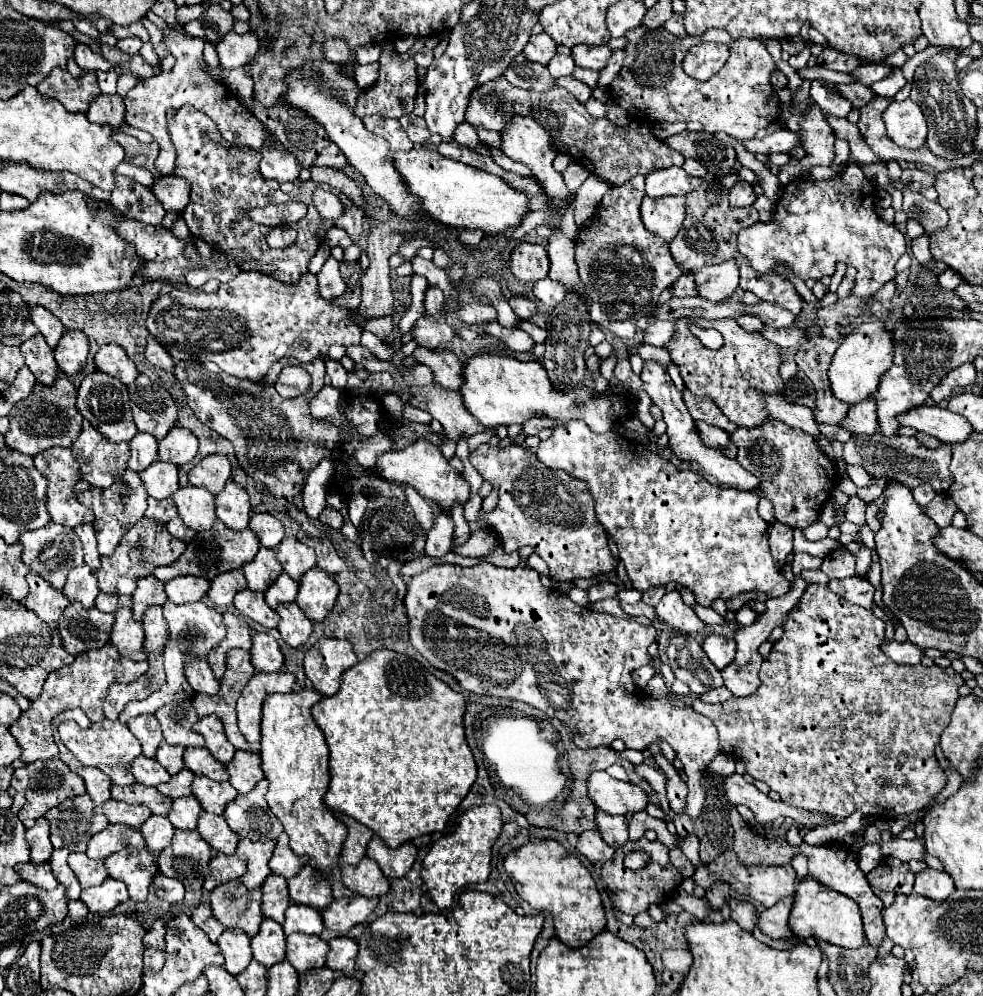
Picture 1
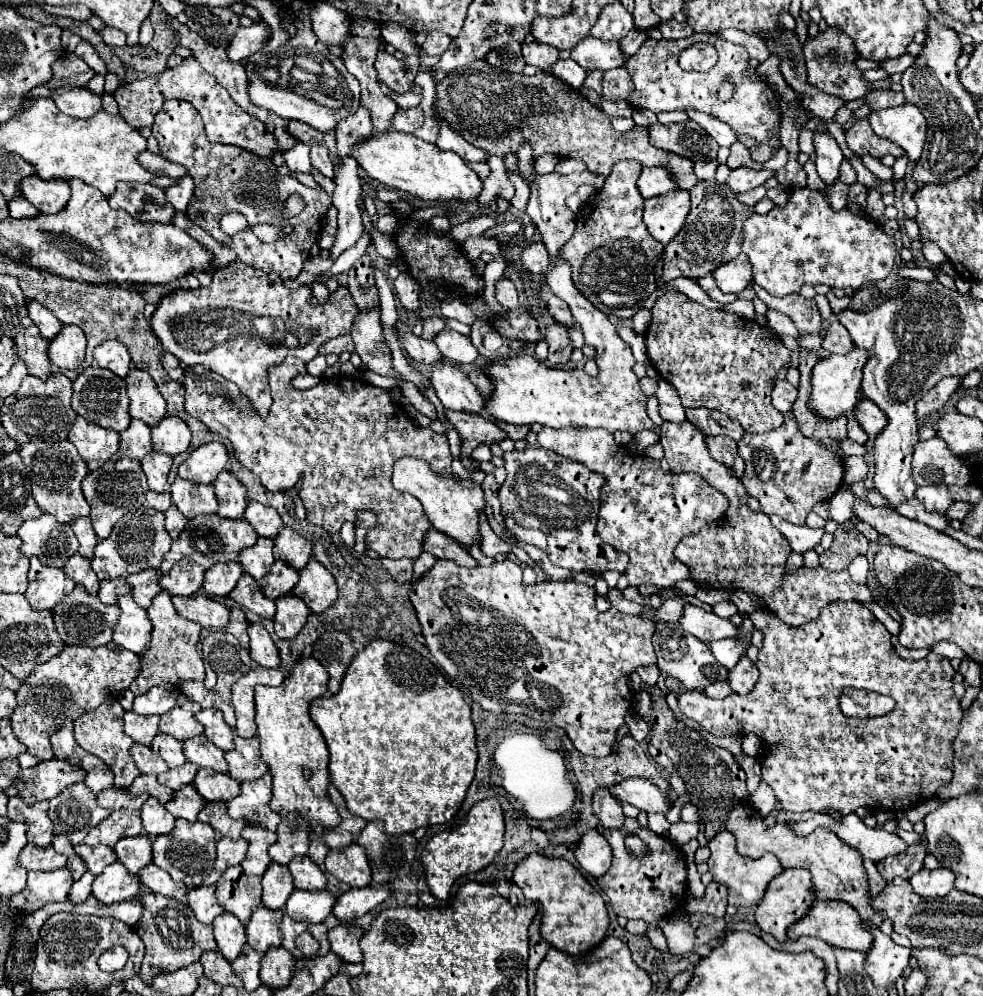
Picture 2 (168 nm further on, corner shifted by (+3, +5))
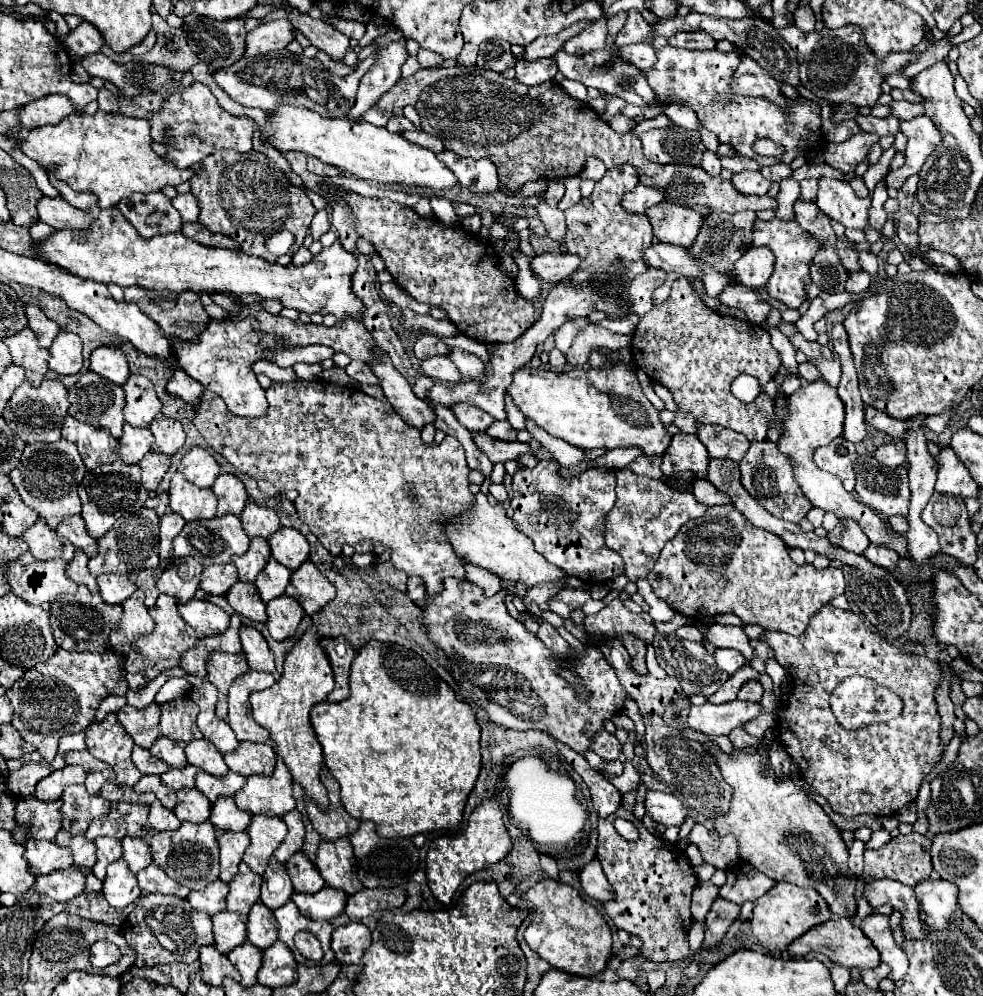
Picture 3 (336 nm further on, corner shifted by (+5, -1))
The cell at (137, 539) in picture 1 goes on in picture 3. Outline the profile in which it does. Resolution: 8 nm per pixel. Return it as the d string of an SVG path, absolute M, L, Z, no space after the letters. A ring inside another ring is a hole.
M142 508L136 514L122 516L102 538L98 538L98 554L90 558L88 568L92 576L100 576L106 572L116 574L132 574L146 568L156 568L160 564L158 558L158 514L150 508Z

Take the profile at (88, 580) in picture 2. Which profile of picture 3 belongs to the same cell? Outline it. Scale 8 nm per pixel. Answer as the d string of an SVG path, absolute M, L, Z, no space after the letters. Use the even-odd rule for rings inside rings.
M76 550L74 558L68 562L68 568L66 568L66 574L76 582L76 584L84 584L88 586L90 590L98 590L98 584L96 584L96 578L90 574L88 570L88 556L80 550Z

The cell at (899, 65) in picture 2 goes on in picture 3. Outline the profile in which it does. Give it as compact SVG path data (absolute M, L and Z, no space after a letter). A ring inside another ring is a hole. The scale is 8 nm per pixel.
M944 36L942 40L938 40L936 44L932 44L926 52L922 52L920 58L918 58L910 68L904 68L902 74L904 74L906 78L914 78L914 76L918 76L918 74L920 74L922 70L926 70L930 64L936 64L938 60L946 60L950 48L952 48L950 36Z

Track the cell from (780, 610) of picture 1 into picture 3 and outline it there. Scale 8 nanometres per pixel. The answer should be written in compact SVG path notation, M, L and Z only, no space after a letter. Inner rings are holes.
M752 682L752 684L744 684L738 698L740 700L748 700L748 702L760 702L764 690L762 690L762 684L760 682Z

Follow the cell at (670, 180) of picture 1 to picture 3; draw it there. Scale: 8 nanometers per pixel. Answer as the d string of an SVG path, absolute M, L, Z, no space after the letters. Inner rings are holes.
M638 184L632 192L626 192L620 200L620 206L626 212L634 212L634 214L644 214L648 208L656 206L658 202L664 200L664 194L658 192L656 188L648 188L644 184Z

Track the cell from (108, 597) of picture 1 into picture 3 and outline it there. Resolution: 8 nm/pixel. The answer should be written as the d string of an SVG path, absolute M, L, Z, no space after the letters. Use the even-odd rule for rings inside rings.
M100 574L98 578L100 596L106 604L122 604L136 590L136 584L122 574Z

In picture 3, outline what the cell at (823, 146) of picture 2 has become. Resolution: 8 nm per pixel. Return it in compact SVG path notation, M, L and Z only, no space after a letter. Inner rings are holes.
M820 178L820 190L818 190L818 208L832 220L840 222L844 228L856 228L866 234L866 242L874 244L880 238L880 232L876 232L868 222L868 210L870 210L870 198L858 198L850 184L842 180L830 180Z

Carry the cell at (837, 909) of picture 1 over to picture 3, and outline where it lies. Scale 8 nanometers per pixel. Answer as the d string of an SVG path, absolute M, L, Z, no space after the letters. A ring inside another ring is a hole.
M836 918L836 920L828 920L826 924L820 924L818 928L812 928L810 932L802 934L798 940L794 940L794 944L788 946L788 954L792 958L800 958L806 956L808 952L820 952L824 954L828 960L832 960L834 964L840 964L844 968L878 968L880 966L880 956L878 950L862 936L862 930L856 928L852 924L850 918Z

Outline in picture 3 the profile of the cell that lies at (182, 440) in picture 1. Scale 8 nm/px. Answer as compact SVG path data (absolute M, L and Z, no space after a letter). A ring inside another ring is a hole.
M160 416L160 418L152 420L150 430L154 434L152 452L172 456L184 444L184 430L182 430L182 424L178 424L178 420Z

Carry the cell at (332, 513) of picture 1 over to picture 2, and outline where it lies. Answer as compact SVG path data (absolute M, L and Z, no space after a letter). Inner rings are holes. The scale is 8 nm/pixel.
M288 356L282 364L268 368L269 385L274 402L272 412L268 412L268 416L262 418L252 408L252 402L244 394L240 394L236 384L204 366L190 366L184 370L184 390L186 390L184 408L190 416L196 416L200 422L204 422L210 432L228 438L234 446L238 462L250 472L254 472L270 492L292 490L300 480L300 476L303 476L299 494L306 509L308 522L318 524L326 532L334 534L346 520L350 522L356 520L356 510L360 508L372 510L378 514L378 526L366 536L366 548L376 550L380 558L418 558L422 552L424 532L430 528L430 520L424 514L424 508L418 502L418 498L406 492L398 492L392 486L390 482L392 462L400 456L424 458L438 474L454 476L450 468L452 454L448 450L446 434L436 434L430 428L416 426L406 416L402 406L390 400L388 390L372 386L360 378L339 375L336 378L325 379L316 388L302 392L294 388L292 380L304 372L306 364L294 356Z

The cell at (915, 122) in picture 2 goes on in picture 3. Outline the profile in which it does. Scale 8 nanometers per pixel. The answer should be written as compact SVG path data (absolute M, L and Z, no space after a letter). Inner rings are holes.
M918 116L914 120L904 120L900 130L908 136L908 148L906 148L906 164L898 170L890 170L886 176L888 188L900 188L902 182L918 174L926 162L926 158L936 150L936 146L942 144L942 134L934 126L934 122L928 116Z

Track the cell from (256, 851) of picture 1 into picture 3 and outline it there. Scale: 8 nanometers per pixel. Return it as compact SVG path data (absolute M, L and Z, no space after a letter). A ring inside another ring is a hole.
M254 814L252 824L248 828L250 846L244 852L244 862L250 866L252 872L264 874L272 852L282 844L286 838L286 824L278 816L262 816Z

